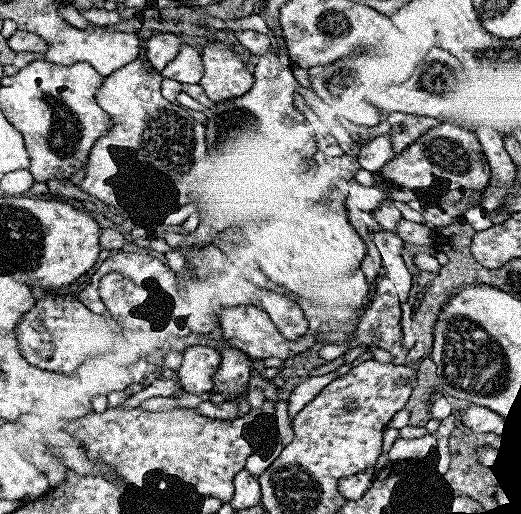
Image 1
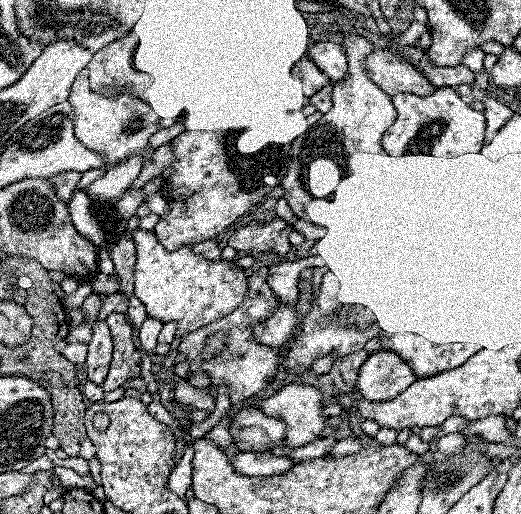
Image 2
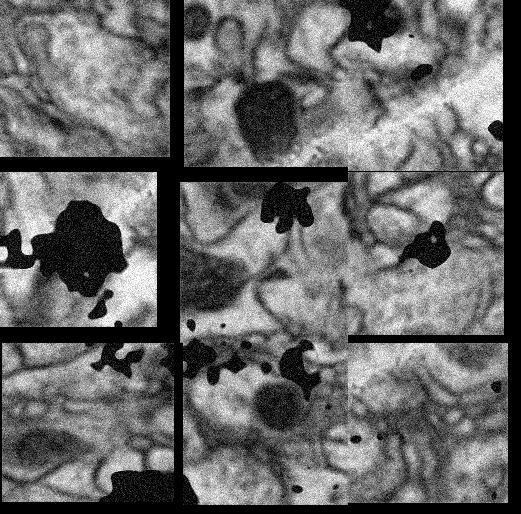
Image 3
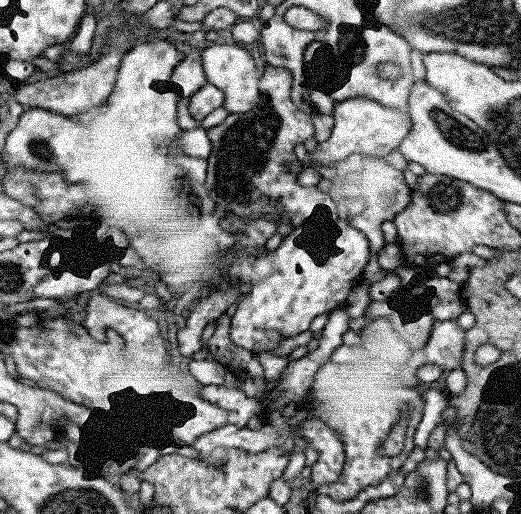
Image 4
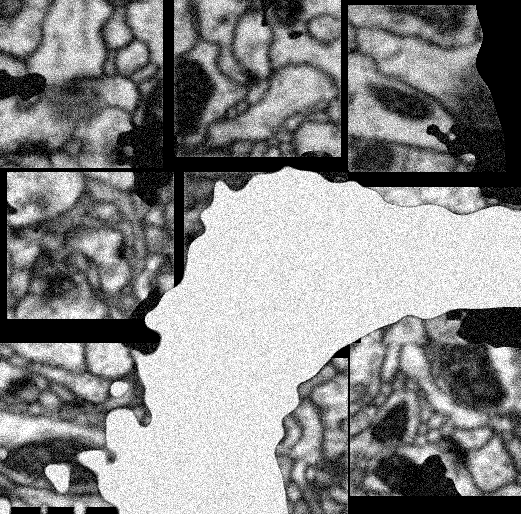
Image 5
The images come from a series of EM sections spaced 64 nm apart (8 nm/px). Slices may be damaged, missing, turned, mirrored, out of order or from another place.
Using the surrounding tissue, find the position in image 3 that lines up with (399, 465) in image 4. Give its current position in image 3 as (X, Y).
(45, 91)

